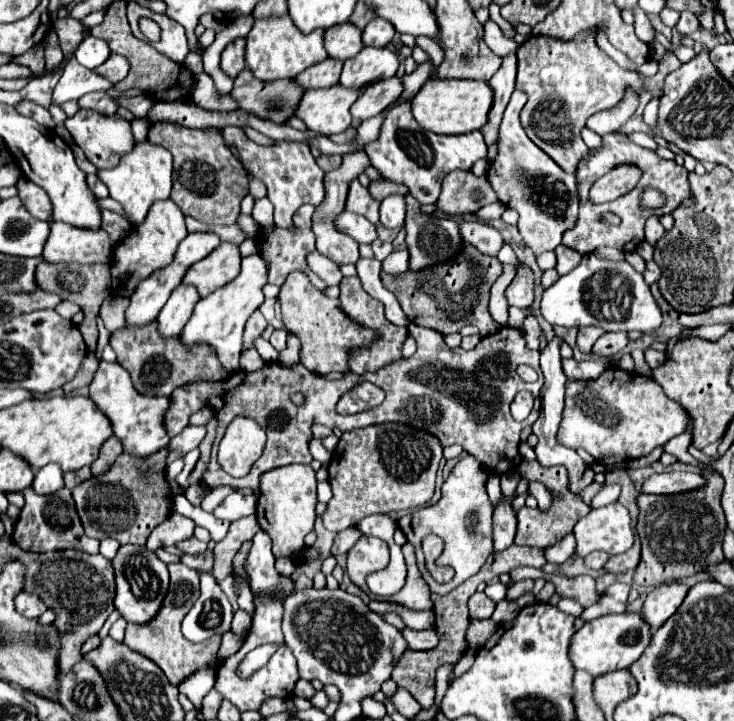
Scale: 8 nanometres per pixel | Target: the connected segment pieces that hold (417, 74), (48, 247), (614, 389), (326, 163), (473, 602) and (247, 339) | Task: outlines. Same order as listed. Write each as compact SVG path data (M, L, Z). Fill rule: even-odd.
M427 60L427 62L423 62L423 64L419 64L411 74L403 76L403 78L401 78L401 80L403 80L403 94L399 96L397 102L403 102L403 100L413 98L413 96L419 92L419 88L423 86L423 82L425 82L427 78L431 78L431 74L433 74L433 62Z
M53 222L49 238L43 248L43 260L49 264L79 262L79 264L107 264L115 244L107 232L77 230L63 222Z
M609 366L595 380L569 380L565 388L565 412L557 442L567 448L583 448L601 464L625 464L649 456L657 446L691 426L691 418L679 402L667 398L663 388L639 374Z
M323 154L323 156L317 158L317 164L319 164L321 170L329 172L329 170L335 170L335 168L341 166L341 156L339 156L339 154L333 154L333 156L325 156L325 154Z
M475 592L471 598L469 598L469 616L471 618L491 618L495 610L495 602L491 598L485 596L485 592Z
M256 310L249 317L245 325L243 334L243 346L245 346L245 348L253 346L253 340L255 340L257 336L261 336L261 332L265 330L265 326L267 326L267 320L265 320L260 310Z

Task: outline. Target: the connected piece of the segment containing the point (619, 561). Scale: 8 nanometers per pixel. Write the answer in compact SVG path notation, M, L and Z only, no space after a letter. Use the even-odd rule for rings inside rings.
M635 533L635 544L617 556L611 556L609 562L605 564L605 570L611 574L619 574L619 572L627 572L627 570L635 570L635 566L639 564L639 550L641 550L641 542L639 536Z

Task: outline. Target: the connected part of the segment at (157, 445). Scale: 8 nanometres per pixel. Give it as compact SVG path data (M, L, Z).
M101 362L99 370L95 372L95 378L89 386L89 398L95 402L97 410L101 410L113 428L113 434L121 440L123 444L123 452L137 456L137 458L147 458L151 454L155 454L157 450L161 450L163 446L167 446L169 436L167 432L163 432L163 410L167 408L169 398L147 398L141 396L133 384L131 384L131 376L127 374L127 370L123 366L119 366L117 362Z

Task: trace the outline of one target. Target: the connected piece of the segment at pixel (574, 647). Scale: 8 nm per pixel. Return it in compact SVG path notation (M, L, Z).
M605 614L601 618L595 618L587 622L583 628L579 628L569 644L569 660L575 670L585 670L593 678L613 672L613 670L623 670L635 662L641 652L647 648L651 640L651 628L639 618L637 614Z

